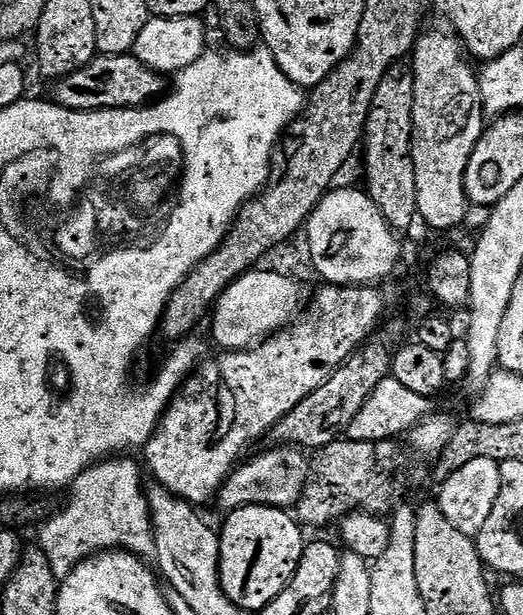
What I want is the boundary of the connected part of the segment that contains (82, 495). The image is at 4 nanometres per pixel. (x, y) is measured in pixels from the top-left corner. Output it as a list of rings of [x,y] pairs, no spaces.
[[[126,458],[104,459],[75,478],[71,485],[73,496],[67,506],[42,528],[38,545],[56,578],[66,578],[84,559],[102,552],[123,549],[136,557],[154,555],[151,509],[148,507],[146,487],[141,482],[143,470]]]

